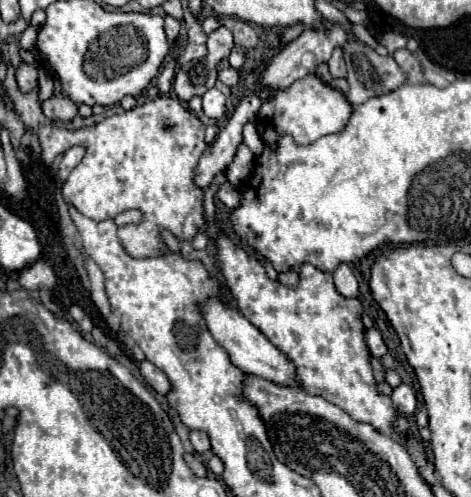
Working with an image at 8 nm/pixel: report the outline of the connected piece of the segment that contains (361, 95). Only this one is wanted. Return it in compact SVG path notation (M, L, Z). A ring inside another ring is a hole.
M350 40L348 44L344 44L344 60L348 64L346 98L350 104L362 104L374 96L384 96L408 82L408 74L396 64L396 60L392 56L380 56L376 50L372 50L370 46L366 46L362 42Z

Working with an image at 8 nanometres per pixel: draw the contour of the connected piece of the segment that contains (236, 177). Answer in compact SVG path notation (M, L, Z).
M240 144L240 148L236 152L236 158L226 168L228 182L234 184L234 186L244 184L252 176L252 168L254 168L254 154L248 150L246 144Z

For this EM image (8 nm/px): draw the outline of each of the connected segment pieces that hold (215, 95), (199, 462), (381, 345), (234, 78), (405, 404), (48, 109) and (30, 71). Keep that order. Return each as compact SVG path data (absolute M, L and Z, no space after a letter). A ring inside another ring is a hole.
M216 88L208 90L202 96L202 102L204 102L204 114L208 118L218 120L218 118L224 116L224 112L226 112L226 98L224 98L224 94L220 90L216 90Z
M184 454L184 462L190 466L190 470L196 474L196 476L208 476L208 468L204 464L204 460L196 454Z
M372 328L372 330L366 332L366 342L368 342L370 352L372 352L374 358L382 358L382 356L388 354L388 346L386 346L384 338L380 336L380 332L376 328Z
M232 68L220 70L220 72L218 72L218 80L220 80L222 84L226 84L228 88L232 88L232 86L240 80L240 72L238 72L238 70L232 70Z
M400 384L398 388L394 388L392 402L394 402L394 408L398 410L398 414L402 414L402 416L412 416L416 410L416 396L414 396L412 388L406 384Z
M54 92L48 100L44 100L42 110L44 110L46 118L64 120L64 122L70 122L78 114L76 104L68 96L64 96L62 92Z
M22 64L16 72L18 76L18 86L22 92L30 92L38 86L38 72L34 66L28 66L28 64Z

